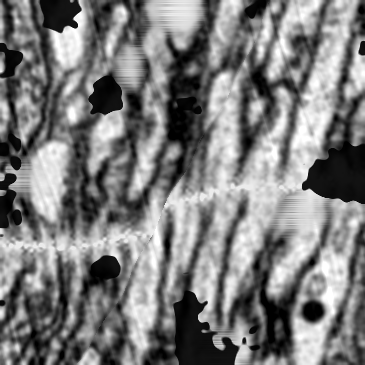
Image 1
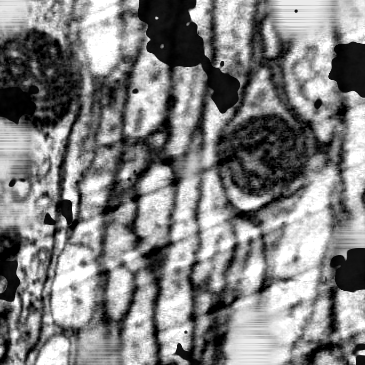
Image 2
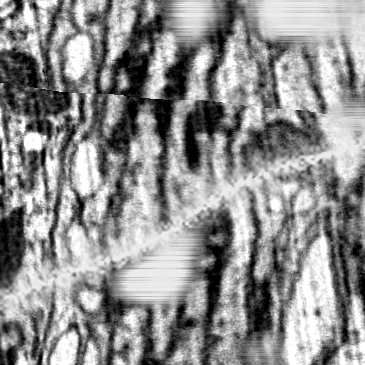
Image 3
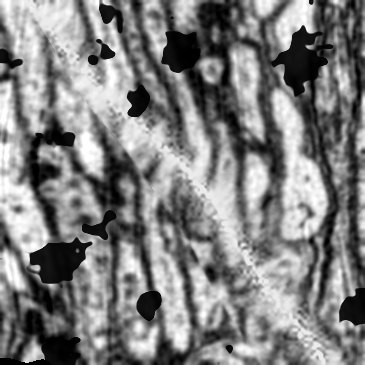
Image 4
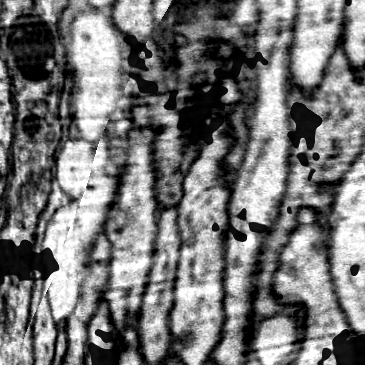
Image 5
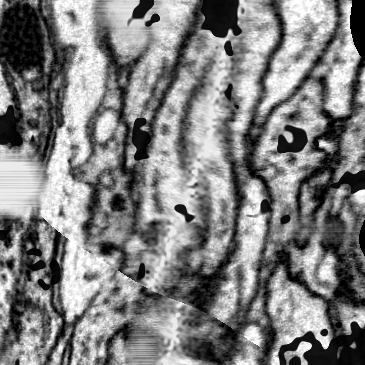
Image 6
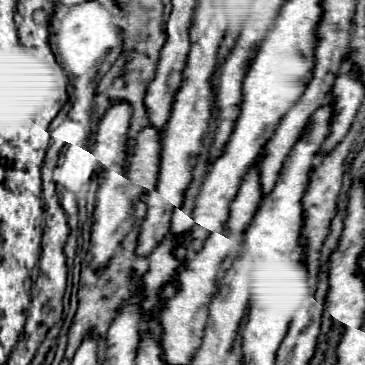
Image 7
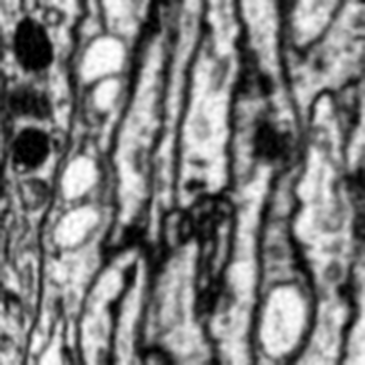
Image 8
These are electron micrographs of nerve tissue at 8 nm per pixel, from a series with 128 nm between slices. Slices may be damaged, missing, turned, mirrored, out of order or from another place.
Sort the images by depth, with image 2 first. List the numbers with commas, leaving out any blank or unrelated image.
2, 3, 8, 5, 6, 4, 1, 7

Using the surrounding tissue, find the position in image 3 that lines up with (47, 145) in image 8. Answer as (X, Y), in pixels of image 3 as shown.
(56, 125)

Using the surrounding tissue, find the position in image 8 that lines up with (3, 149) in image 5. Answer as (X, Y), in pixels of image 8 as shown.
(5, 164)

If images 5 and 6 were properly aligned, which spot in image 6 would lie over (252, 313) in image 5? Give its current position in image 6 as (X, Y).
(241, 303)

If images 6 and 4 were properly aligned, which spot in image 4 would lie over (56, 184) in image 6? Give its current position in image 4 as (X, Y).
(310, 209)

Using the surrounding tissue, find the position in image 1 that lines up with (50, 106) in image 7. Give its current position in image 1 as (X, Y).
(35, 124)

